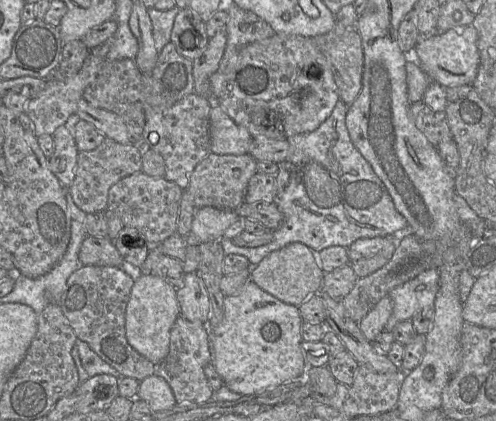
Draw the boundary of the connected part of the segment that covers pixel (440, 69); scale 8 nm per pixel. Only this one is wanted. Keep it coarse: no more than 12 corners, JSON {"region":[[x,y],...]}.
{"region":[[471,24],[420,35],[412,56],[444,88],[471,85],[480,65]]}

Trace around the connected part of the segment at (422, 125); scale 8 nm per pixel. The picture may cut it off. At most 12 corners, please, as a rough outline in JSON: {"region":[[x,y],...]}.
{"region":[[411,103],[417,128],[436,148],[453,139],[445,111]]}

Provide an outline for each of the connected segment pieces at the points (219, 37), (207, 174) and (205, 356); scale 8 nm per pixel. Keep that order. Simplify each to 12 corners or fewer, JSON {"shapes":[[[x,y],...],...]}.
{"shapes":[[[222,27],[193,62],[194,93],[211,97],[210,78],[227,45]],[[210,152],[187,187],[196,210],[235,210],[257,160]],[[179,315],[154,374],[177,404],[212,398],[204,323]]]}

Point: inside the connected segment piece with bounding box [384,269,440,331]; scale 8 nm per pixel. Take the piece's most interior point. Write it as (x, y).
(407, 299)

